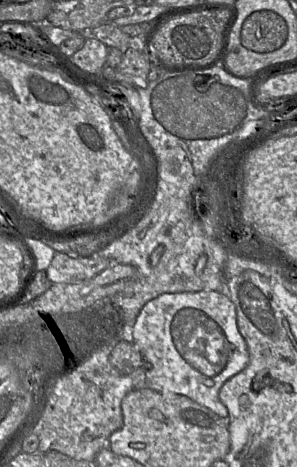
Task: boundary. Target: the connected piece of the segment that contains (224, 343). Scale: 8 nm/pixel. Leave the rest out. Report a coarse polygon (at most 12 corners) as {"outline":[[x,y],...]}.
{"outline":[[164,293],[132,328],[146,386],[227,418],[250,356],[231,299]]}

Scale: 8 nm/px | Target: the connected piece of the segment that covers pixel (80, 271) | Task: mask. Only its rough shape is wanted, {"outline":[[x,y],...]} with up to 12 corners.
{"outline":[[56,252],[45,271],[53,284],[89,280],[118,263],[98,254]]}

